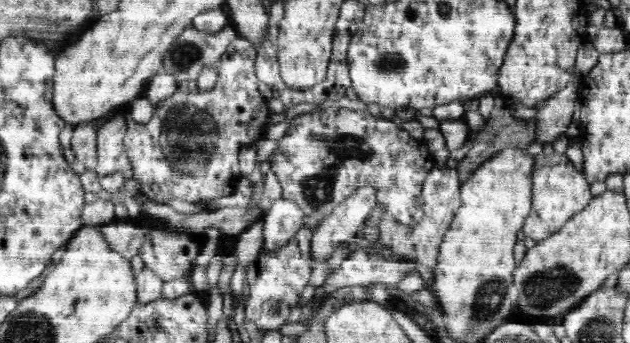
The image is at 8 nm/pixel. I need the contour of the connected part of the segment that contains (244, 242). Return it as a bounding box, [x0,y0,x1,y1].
[234,218,264,274]

